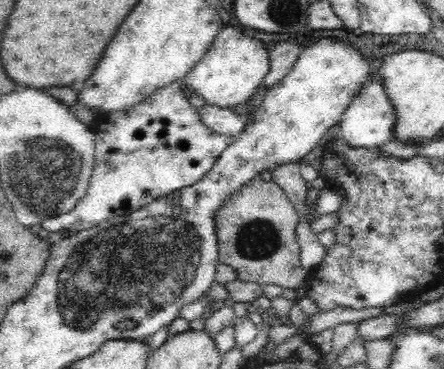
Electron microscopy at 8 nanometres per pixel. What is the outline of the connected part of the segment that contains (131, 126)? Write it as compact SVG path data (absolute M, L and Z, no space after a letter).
M182 80L171 82L162 88L158 87L152 95L132 108L98 113L98 116L95 116L92 131L96 138L96 166L90 177L90 188L72 212L44 220L41 225L42 235L62 232L73 235L105 223L104 220L136 212L146 204L152 204L154 200L172 196L182 188L196 184L214 166L216 159L228 146L229 138L210 130L202 123L197 108L193 107L188 101L189 98L182 93L184 86Z

